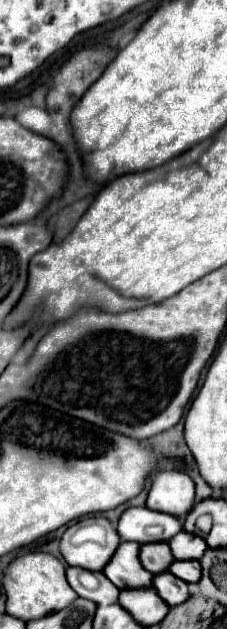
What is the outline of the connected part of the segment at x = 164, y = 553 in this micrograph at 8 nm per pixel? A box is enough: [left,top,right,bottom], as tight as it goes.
[139,543,175,575]

